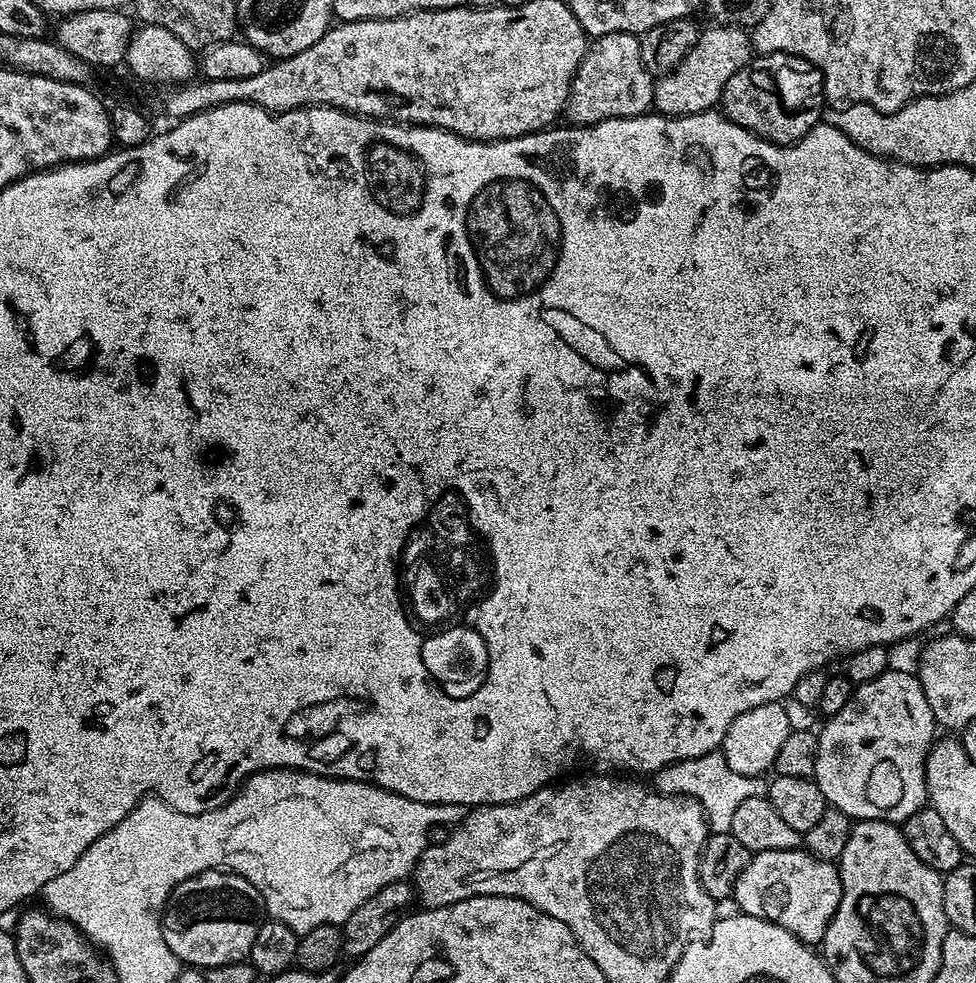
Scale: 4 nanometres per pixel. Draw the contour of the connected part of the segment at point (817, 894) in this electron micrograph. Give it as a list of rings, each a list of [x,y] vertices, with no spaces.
[[[803,847],[790,850],[762,850],[755,853],[749,859],[746,870],[738,874],[738,882],[734,886],[731,899],[741,913],[754,918],[762,918],[771,924],[782,926],[794,938],[798,938],[803,944],[816,946],[823,941],[826,934],[826,926],[834,918],[838,910],[838,902],[842,898],[842,882],[840,881],[840,869],[831,860],[819,860],[811,852]]]

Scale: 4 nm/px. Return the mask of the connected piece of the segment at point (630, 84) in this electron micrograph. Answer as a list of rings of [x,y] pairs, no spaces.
[[[619,32],[595,37],[588,45],[588,53],[582,58],[578,70],[574,74],[574,82],[570,86],[568,107],[566,109],[567,123],[572,126],[597,124],[610,118],[630,118],[645,115],[652,108],[652,90],[654,77],[642,66],[642,50],[640,37],[634,32]]]

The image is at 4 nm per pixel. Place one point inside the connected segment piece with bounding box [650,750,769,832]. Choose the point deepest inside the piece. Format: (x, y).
(708, 780)

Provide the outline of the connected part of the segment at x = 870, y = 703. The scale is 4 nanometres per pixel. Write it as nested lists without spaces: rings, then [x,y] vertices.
[[[889,670],[870,682],[857,684],[853,687],[850,702],[846,702],[838,714],[823,721],[816,737],[818,762],[814,779],[818,790],[822,790],[825,801],[835,811],[844,813],[853,821],[885,820],[888,824],[903,825],[905,820],[928,804],[924,771],[928,751],[937,736],[938,725],[930,710],[930,702],[926,702],[926,694],[922,694],[919,675]]]

